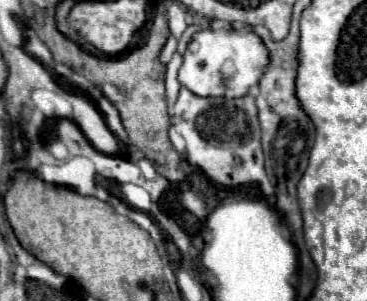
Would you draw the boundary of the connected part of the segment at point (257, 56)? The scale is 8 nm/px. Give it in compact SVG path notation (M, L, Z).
M207 28L193 34L179 68L179 82L197 96L215 98L241 98L251 86L259 86L263 68L271 64L271 54L263 44L261 36L253 30L237 28Z

